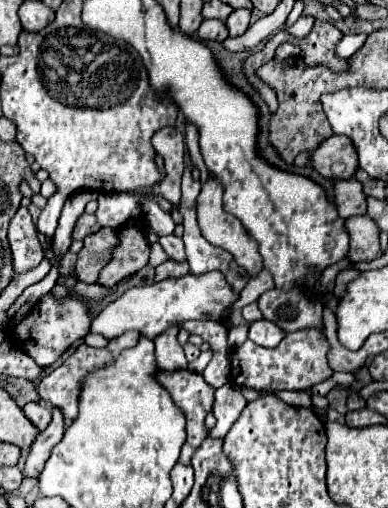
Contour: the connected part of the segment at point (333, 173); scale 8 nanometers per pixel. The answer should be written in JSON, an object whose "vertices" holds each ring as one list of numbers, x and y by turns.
{"vertices":[[333,135,311,153,311,165,327,179,351,179,359,169,357,149,345,135]]}

